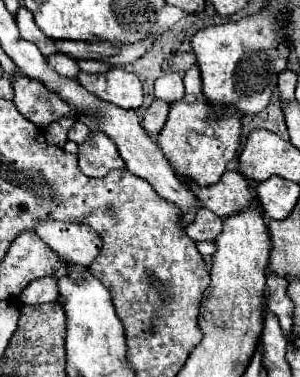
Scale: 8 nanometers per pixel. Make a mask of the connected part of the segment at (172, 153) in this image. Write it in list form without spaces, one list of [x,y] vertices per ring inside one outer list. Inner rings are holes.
[[[194,64],[184,74],[186,94],[184,100],[178,100],[170,106],[168,120],[158,134],[158,146],[162,148],[164,156],[168,158],[170,166],[176,170],[180,178],[194,180],[196,184],[216,184],[226,170],[226,164],[238,154],[240,148],[240,134],[242,134],[242,116],[224,106],[216,108],[210,104],[202,92],[202,78],[200,68]]]

